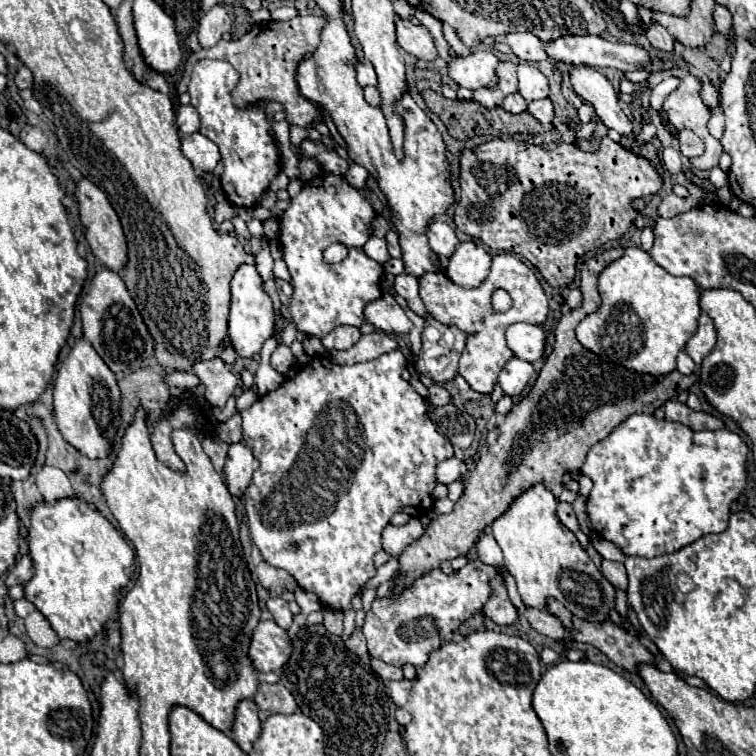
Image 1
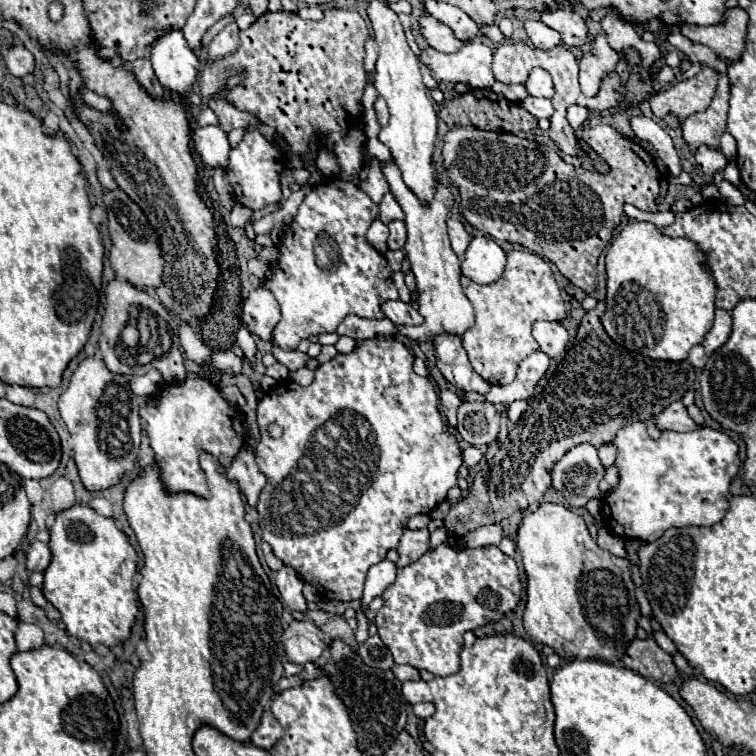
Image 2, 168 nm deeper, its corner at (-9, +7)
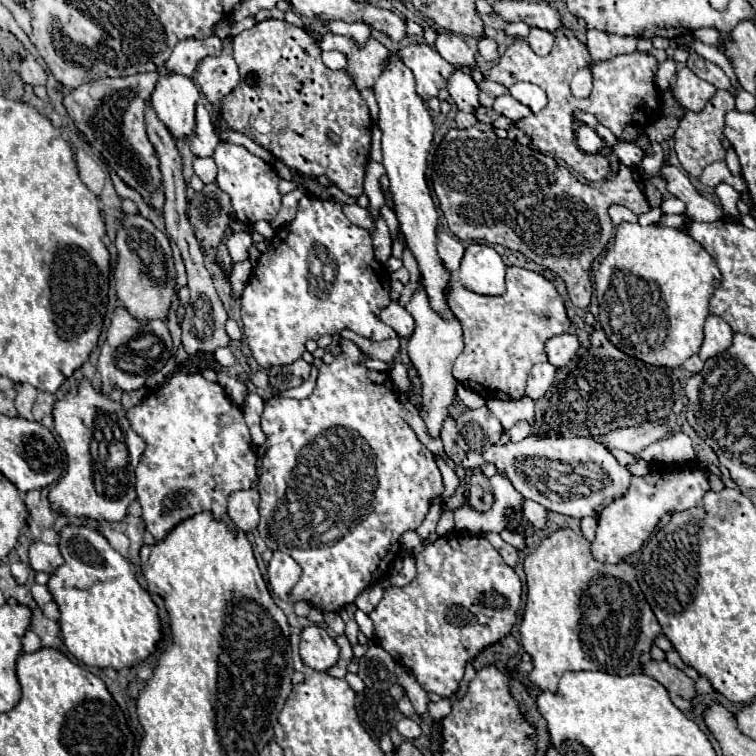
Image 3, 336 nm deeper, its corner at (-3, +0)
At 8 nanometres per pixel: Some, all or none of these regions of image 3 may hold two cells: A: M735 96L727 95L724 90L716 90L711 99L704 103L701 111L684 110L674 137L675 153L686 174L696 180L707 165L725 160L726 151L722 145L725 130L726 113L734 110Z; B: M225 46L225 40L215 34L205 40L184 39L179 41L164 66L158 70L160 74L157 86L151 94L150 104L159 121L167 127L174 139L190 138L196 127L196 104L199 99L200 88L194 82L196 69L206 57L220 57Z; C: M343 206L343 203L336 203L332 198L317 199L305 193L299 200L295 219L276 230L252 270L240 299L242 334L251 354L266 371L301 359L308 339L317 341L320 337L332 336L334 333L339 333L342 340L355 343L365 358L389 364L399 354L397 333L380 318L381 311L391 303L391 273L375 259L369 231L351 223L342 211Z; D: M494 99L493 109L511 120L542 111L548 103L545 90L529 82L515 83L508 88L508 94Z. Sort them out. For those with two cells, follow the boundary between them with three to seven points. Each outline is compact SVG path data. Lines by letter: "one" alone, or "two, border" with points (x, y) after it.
A: one
B: two, border (164, 66), (167, 73), (183, 74), (192, 78)
C: two, border (340, 334), (345, 328), (349, 328), (375, 341), (389, 337), (397, 338)
D: two, border (507, 94), (511, 94), (532, 112)

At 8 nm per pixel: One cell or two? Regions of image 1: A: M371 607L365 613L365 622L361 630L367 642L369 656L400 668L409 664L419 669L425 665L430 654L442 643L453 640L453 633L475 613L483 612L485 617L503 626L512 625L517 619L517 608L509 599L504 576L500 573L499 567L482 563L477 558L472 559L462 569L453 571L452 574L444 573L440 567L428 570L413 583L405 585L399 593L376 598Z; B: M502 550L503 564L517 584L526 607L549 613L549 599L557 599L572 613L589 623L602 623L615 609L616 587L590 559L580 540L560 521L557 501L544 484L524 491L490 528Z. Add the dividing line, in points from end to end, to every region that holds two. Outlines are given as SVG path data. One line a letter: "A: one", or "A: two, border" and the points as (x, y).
A: two, border (500, 573), (490, 582), (492, 591), (481, 608), (482, 611)
B: one

